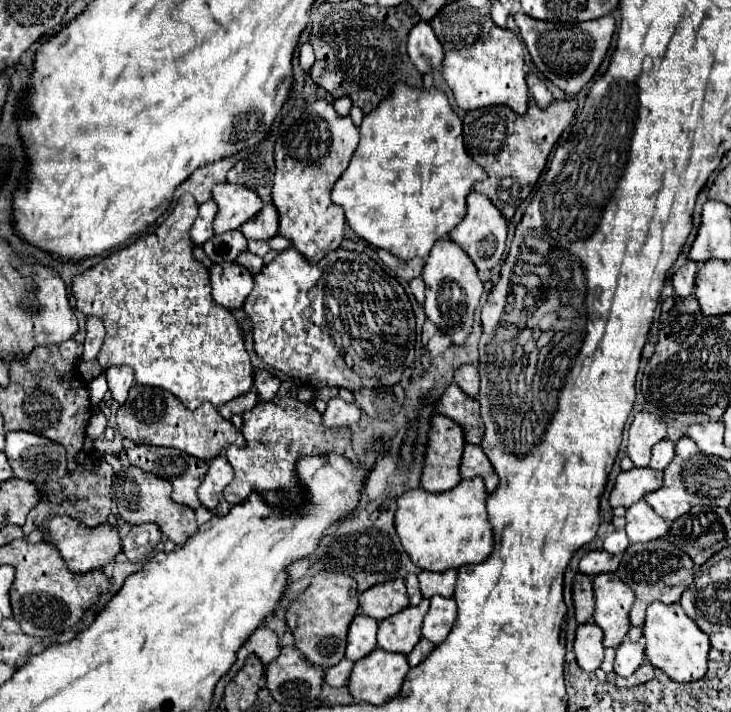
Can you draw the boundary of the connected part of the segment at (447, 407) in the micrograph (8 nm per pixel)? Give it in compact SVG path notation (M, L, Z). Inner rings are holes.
M450 384L444 388L442 396L436 402L436 412L452 418L462 428L466 442L480 444L484 434L480 404L474 398L464 396L456 384Z

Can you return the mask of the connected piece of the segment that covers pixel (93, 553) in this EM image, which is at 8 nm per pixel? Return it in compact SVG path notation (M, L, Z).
M50 516L42 526L42 532L46 532L50 536L50 542L56 544L56 548L60 550L66 566L72 572L90 572L90 570L100 570L106 564L110 564L120 552L122 552L122 542L118 536L118 528L112 524L100 524L94 528L84 526L82 522L68 518L68 516Z

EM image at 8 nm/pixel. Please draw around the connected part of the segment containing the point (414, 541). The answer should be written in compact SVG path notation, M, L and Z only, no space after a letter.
M476 478L462 480L452 490L430 494L422 488L408 490L396 500L394 526L410 560L428 572L446 572L462 564L478 564L492 552L492 528L486 516L484 482Z

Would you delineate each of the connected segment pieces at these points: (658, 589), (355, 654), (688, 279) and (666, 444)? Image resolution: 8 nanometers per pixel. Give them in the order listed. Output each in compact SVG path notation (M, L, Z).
M664 538L658 540L650 540L646 544L630 544L622 558L620 558L620 566L616 570L616 576L628 584L636 596L628 616L630 616L630 624L642 628L644 626L644 612L646 606L654 600L660 600L664 604L676 604L684 592L684 588L688 588L688 584L692 584L694 578L694 564L690 560L688 554L680 552L674 544L666 544Z
M358 614L348 628L348 646L346 646L346 658L356 662L364 658L364 654L372 652L376 648L376 630L378 622L372 620L366 614Z
M686 262L678 272L672 276L672 286L674 286L674 298L686 298L694 292L694 278L696 278L698 266L696 262Z
M668 438L660 440L654 448L652 448L652 460L650 460L650 468L654 470L662 470L666 468L674 458L674 442L670 442Z

